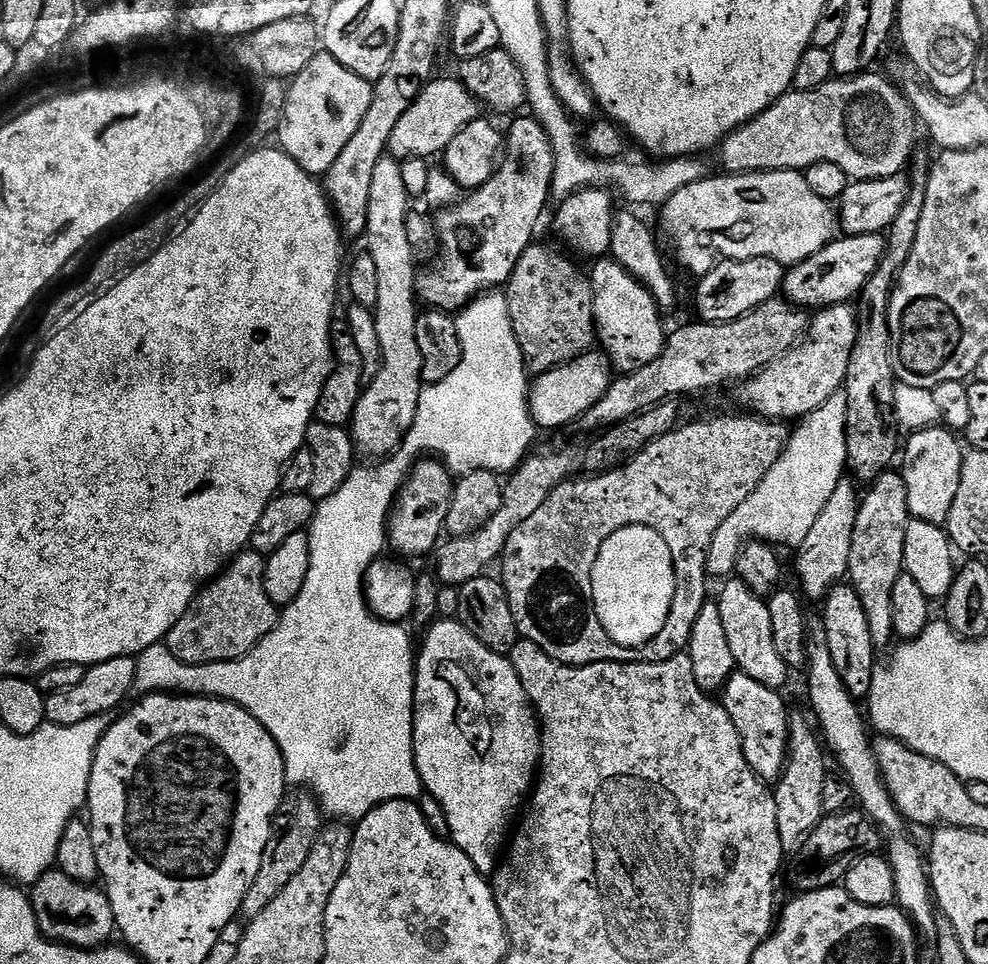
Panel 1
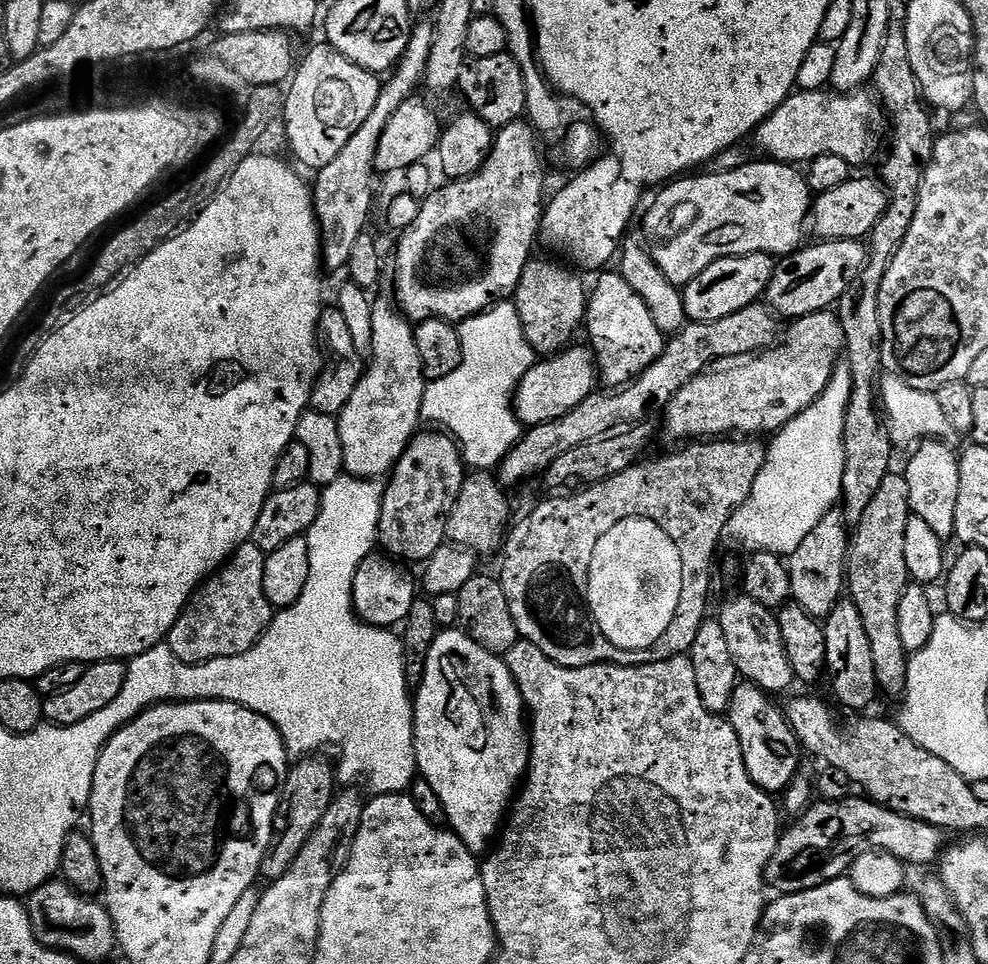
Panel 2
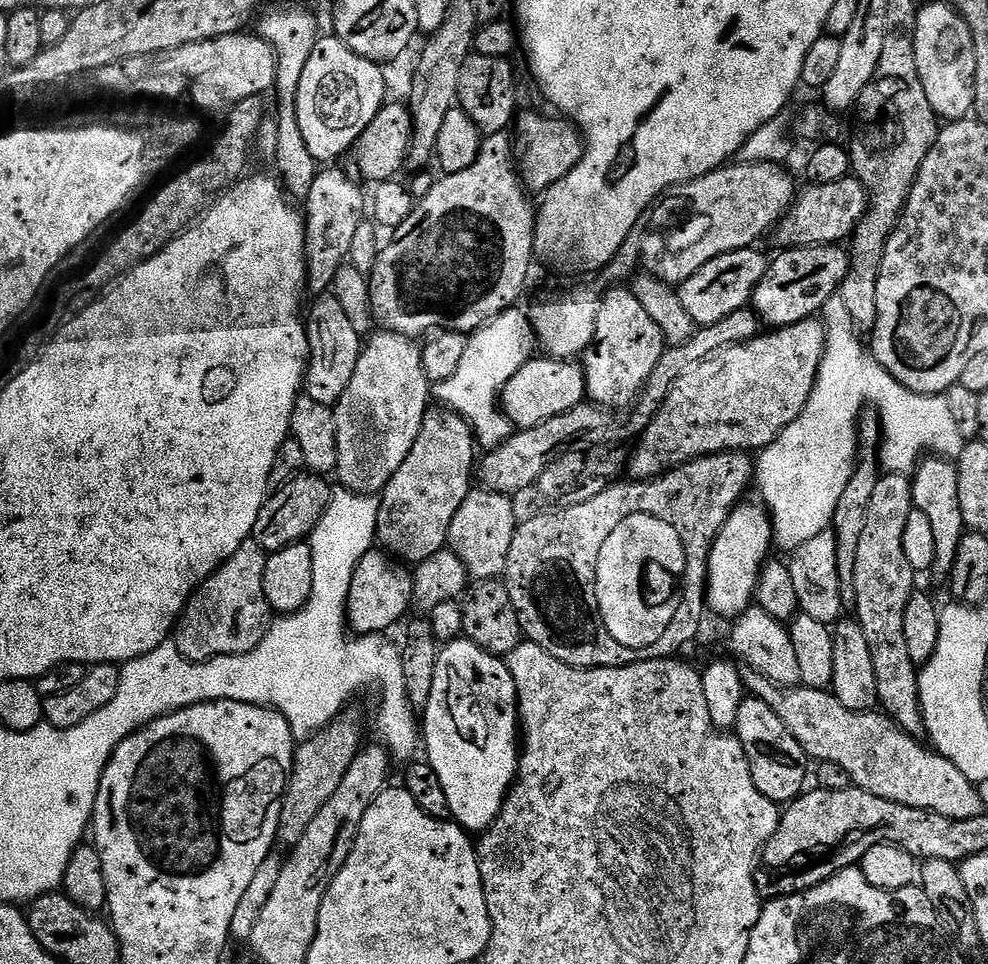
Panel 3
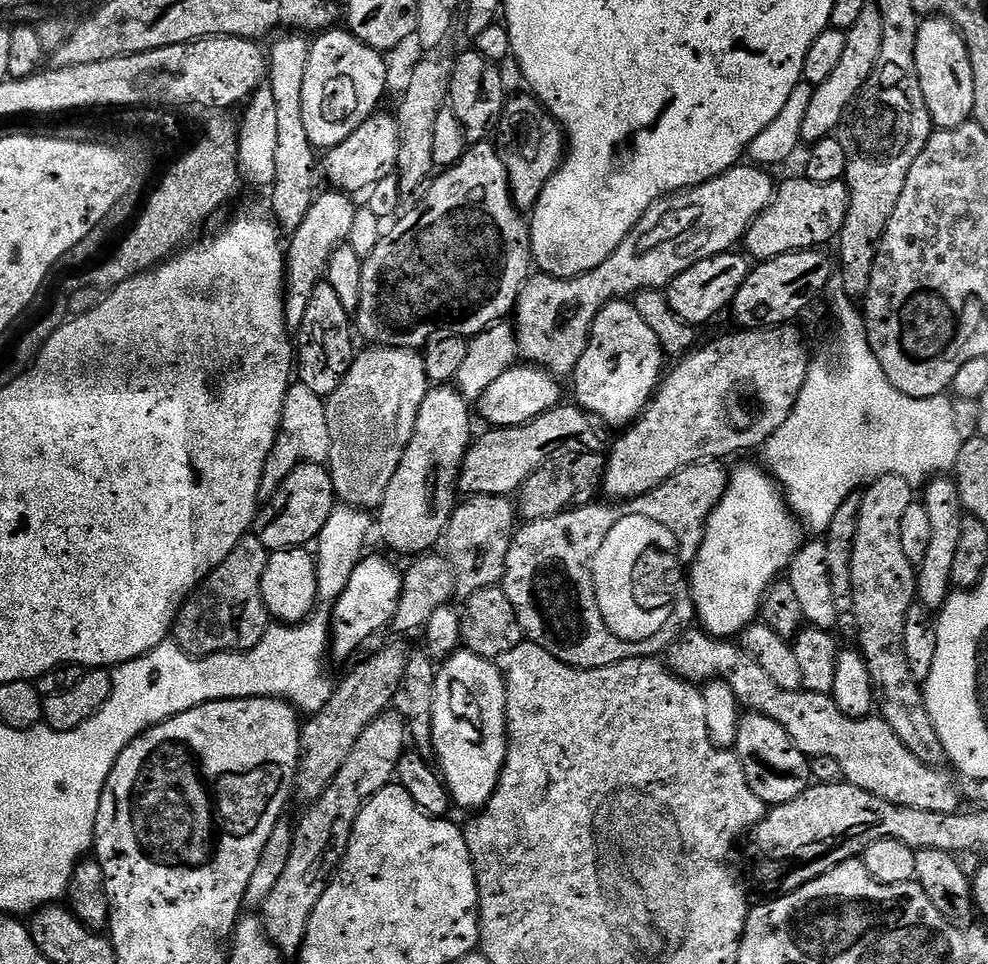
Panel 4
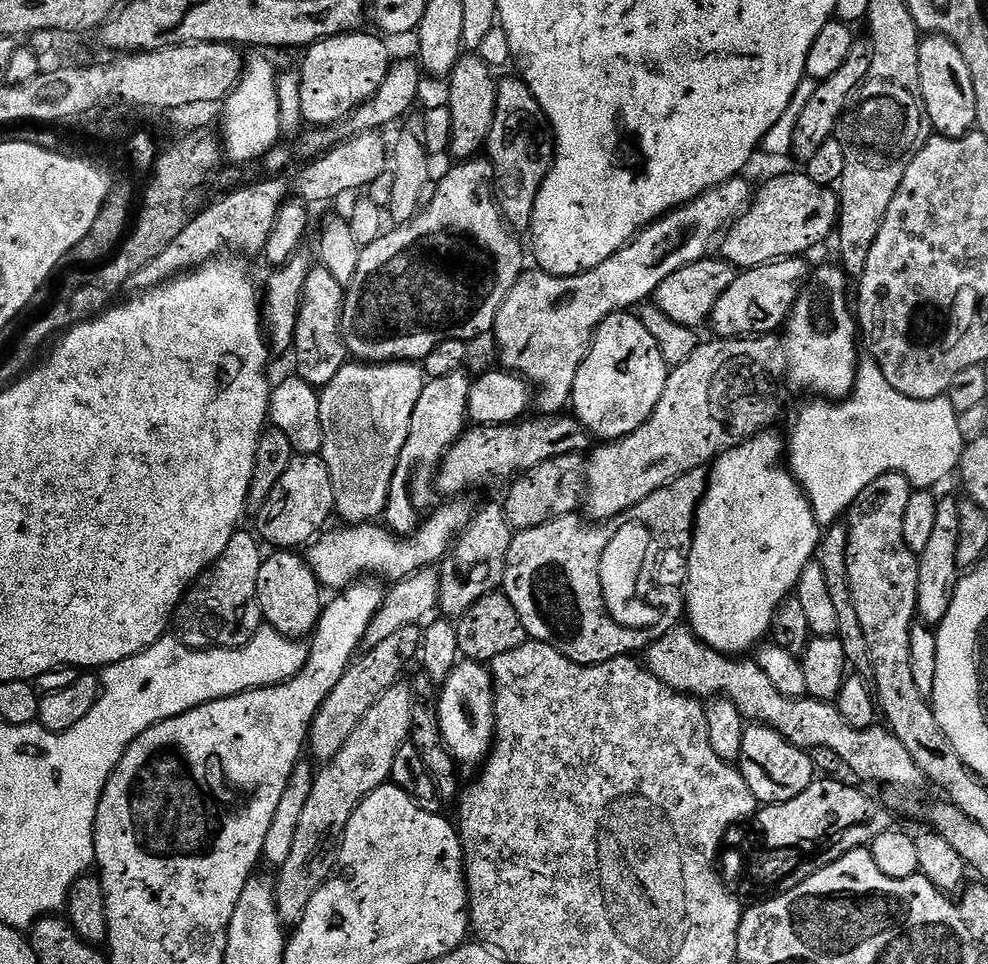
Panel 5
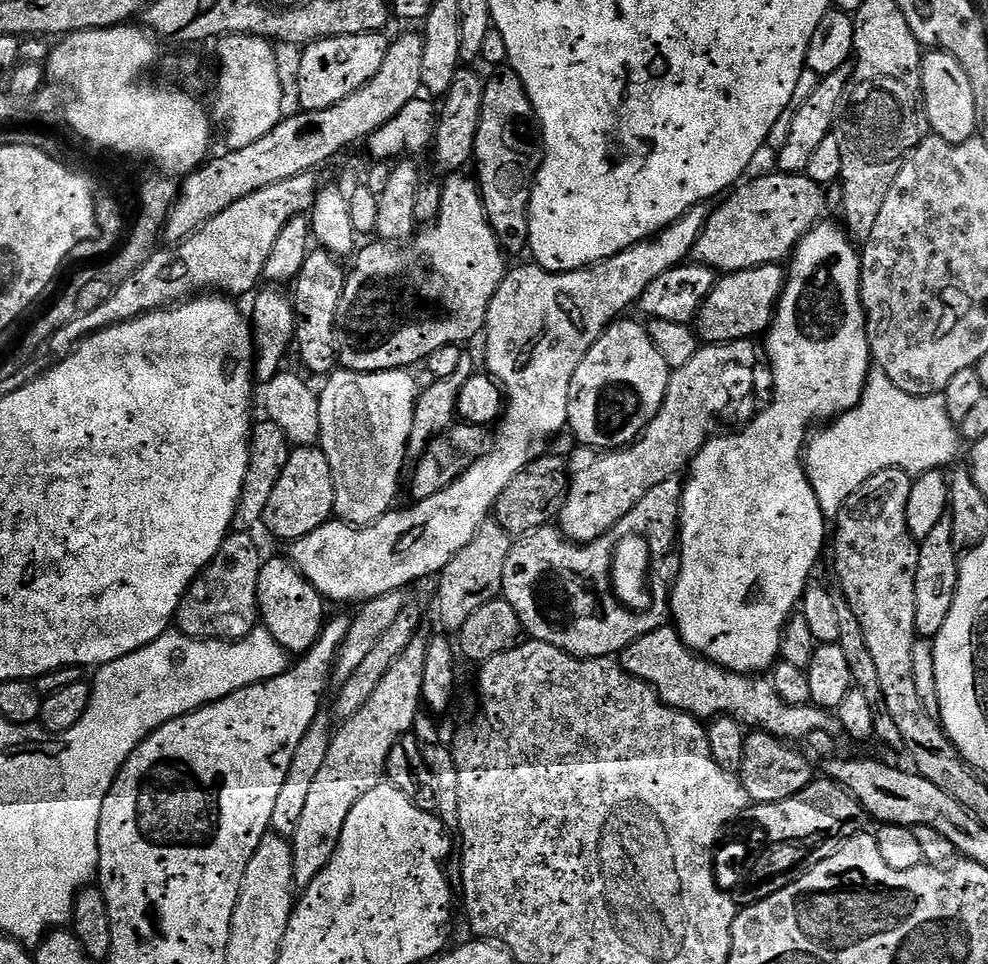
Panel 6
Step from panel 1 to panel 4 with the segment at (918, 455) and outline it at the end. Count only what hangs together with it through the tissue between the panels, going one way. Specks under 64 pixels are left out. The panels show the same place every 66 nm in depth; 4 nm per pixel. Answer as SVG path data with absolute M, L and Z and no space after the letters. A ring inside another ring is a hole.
M940 474L929 479L928 483L923 485L922 492L922 503L926 506L926 514L930 518L930 547L926 549L926 558L922 558L916 573L916 598L922 607L939 610L954 591L954 557L958 550L958 538L962 538L962 522L966 513L955 479L947 475Z

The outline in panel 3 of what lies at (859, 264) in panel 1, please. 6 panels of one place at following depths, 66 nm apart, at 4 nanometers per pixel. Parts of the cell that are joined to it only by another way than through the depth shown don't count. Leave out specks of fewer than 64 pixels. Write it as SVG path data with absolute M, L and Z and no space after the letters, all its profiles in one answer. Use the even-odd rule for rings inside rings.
M818 244L811 248L789 248L779 253L777 260L773 259L768 265L762 282L754 290L750 307L765 325L785 328L787 324L811 320L826 306L831 296L840 291L840 284L848 273L848 253L843 247Z

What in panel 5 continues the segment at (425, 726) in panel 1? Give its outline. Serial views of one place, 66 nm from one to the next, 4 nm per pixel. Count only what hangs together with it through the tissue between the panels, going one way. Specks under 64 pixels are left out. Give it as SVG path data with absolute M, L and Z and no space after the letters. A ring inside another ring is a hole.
M457 664L450 678L439 689L438 707L442 738L457 765L479 765L487 757L496 731L496 690L492 686L491 671L482 664Z

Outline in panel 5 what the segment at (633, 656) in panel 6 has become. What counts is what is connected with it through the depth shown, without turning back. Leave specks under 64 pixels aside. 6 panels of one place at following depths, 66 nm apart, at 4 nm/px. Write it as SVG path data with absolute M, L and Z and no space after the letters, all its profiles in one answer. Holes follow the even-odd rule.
M687 626L666 630L658 642L646 649L642 660L658 682L683 696L695 696L701 702L711 702L717 698L732 700L745 721L778 730L778 734L794 746L805 750L811 750L814 746L830 746L830 750L842 758L845 769L864 780L892 784L888 786L896 790L920 788L926 784L922 770L918 770L918 766L914 766L914 758L910 758L910 750L906 750L906 746L902 746L902 742L898 742L896 735L887 727L855 728L846 722L846 718L842 718L835 703L813 700L809 695L786 698L786 694L781 694L772 685L770 677L762 671L762 666L756 664L755 659L727 656L725 652L714 650L699 640Z

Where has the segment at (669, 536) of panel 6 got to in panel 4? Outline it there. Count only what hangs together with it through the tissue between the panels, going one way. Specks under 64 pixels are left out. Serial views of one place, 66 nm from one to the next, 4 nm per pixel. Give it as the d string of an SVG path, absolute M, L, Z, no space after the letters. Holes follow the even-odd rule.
M702 460L699 464L683 468L645 496L623 502L593 502L573 506L557 516L530 520L517 527L506 554L502 587L518 614L518 622L524 627L525 637L554 654L554 658L575 668L601 668L630 658L656 658L667 653L668 647L693 627L696 620L691 587L686 589L684 606L676 606L676 614L672 614L670 624L662 630L662 634L658 634L652 642L638 644L636 648L624 642L620 644L604 628L598 600L592 594L596 550L622 520L642 516L652 522L656 520L662 526L670 526L686 544L689 562L694 563L702 546L706 522L728 489L730 472L724 466L718 460Z

